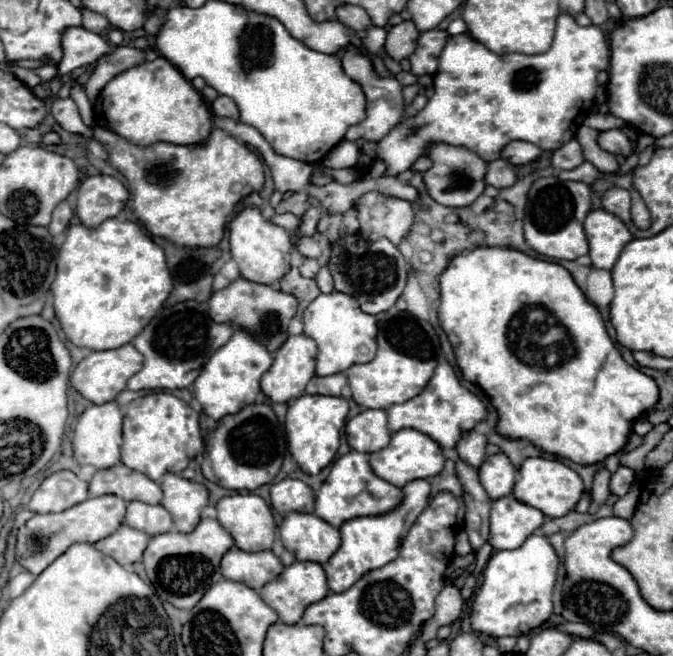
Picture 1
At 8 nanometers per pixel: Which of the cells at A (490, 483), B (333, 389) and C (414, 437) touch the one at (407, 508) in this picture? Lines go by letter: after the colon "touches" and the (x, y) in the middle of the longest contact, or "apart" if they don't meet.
A: apart
B: apart
C: touches (414, 479)

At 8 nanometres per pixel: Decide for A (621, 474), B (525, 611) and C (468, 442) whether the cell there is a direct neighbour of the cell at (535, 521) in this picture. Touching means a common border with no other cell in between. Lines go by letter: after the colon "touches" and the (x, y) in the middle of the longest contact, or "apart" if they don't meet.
A: apart
B: touches (516, 547)
C: apart

